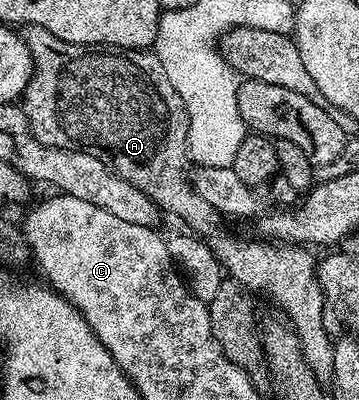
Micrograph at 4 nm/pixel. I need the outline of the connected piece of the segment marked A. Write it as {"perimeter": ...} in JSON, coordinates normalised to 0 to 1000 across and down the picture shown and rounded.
{"perimeter":[[[111,63],[72,65],[58,90],[97,150],[86,203],[58,245],[84,340],[120,363],[145,363],[162,373],[223,373],[270,388],[270,398],[281,398],[351,453],[404,478],[404,488],[435,503],[457,535],[479,533],[482,540],[501,543],[524,563],[513,565],[535,585],[563,593],[599,630],[630,690],[641,700],[646,693],[655,713],[680,713],[710,738],[735,733],[766,760],[758,765],[819,813],[850,908],[861,908],[877,945],[903,958],[919,955],[933,940],[936,855],[922,853],[925,835],[900,800],[900,720],[889,705],[883,643],[866,635],[875,630],[864,620],[838,613],[747,608],[733,598],[685,603],[677,593],[652,593],[621,575],[624,538],[571,508],[571,498],[560,498],[532,458],[521,378],[521,270],[507,238],[487,225],[482,208],[471,208],[471,188],[460,188],[460,168],[448,168],[448,148],[437,148],[432,130],[187,108]]]}

